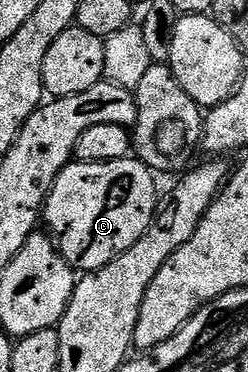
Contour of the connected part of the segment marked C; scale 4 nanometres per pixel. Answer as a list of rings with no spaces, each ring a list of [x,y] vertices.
[[[137,156],[108,163],[71,160],[46,196],[44,225],[62,258],[83,274],[112,263],[146,234],[158,212],[160,192],[155,174]]]

